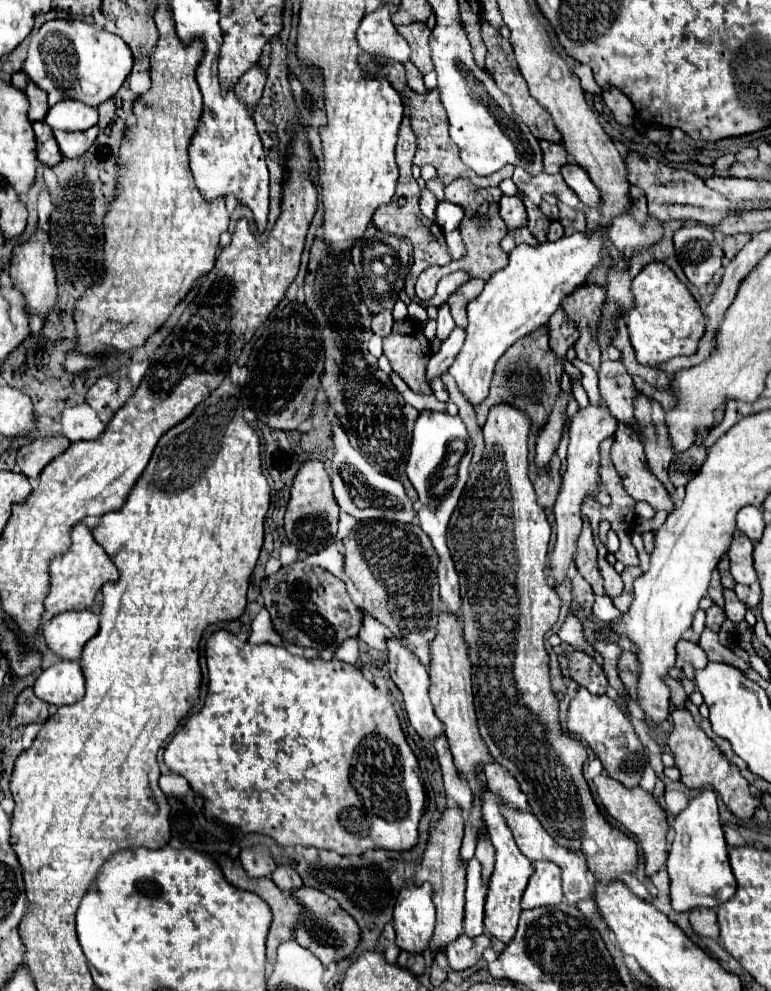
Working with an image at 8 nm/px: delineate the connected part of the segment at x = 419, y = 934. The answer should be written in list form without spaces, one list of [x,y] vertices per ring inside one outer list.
[[[410,883],[400,889],[394,905],[394,927],[398,947],[408,953],[422,953],[434,933],[434,903],[430,883]]]

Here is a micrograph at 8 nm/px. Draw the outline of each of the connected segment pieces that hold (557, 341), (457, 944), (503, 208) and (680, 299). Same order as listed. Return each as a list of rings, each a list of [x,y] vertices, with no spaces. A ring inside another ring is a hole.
[[[558,309],[552,315],[552,321],[548,321],[548,333],[550,333],[550,349],[562,363],[566,359],[568,349],[578,339],[578,329],[572,325],[572,321],[568,321],[568,317],[564,317],[564,311]]]
[[[462,933],[456,941],[448,943],[448,947],[446,947],[446,957],[448,957],[450,969],[464,971],[464,969],[476,965],[486,947],[490,947],[488,935],[466,937],[466,933]]]
[[[504,195],[500,199],[500,215],[504,217],[508,229],[514,229],[516,225],[526,225],[526,209],[520,197],[516,195]]]
[[[648,263],[632,281],[634,305],[626,311],[630,343],[642,365],[656,367],[674,357],[690,357],[704,335],[706,317],[684,283],[664,263]]]

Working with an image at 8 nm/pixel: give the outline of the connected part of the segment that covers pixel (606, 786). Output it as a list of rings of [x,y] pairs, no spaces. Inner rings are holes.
[[[608,775],[594,777],[594,785],[598,789],[598,797],[600,797],[604,809],[608,811],[608,815],[614,817],[620,825],[624,825],[632,835],[638,837],[638,841],[642,845],[642,851],[644,851],[644,857],[646,857],[646,875],[656,873],[666,863],[666,855],[668,855],[668,851],[666,851],[668,825],[666,825],[664,809],[644,789],[640,789],[640,787],[628,789],[620,781],[616,781]]]

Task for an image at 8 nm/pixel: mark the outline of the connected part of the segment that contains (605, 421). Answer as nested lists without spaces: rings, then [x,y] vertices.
[[[588,405],[586,409],[578,411],[572,419],[570,445],[568,445],[568,469],[562,477],[562,489],[554,503],[558,539],[556,539],[556,547],[550,555],[552,565],[554,565],[554,573],[550,577],[552,583],[560,583],[566,577],[566,569],[572,563],[572,553],[576,553],[576,533],[580,533],[580,525],[582,525],[582,515],[580,515],[582,499],[588,493],[592,493],[592,495],[596,495],[596,499],[602,505],[608,505],[608,493],[604,493],[604,489],[600,489],[600,483],[598,483],[598,461],[600,461],[598,447],[604,439],[614,435],[616,425],[618,425],[618,421],[608,413],[606,407],[594,407],[594,405]]]

